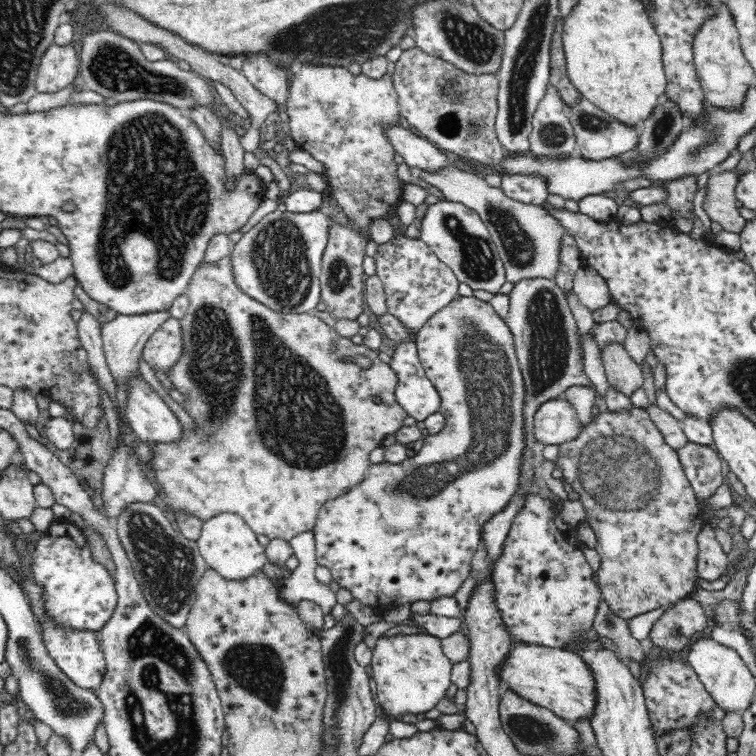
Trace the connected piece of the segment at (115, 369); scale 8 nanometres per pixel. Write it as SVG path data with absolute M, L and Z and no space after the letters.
M169 310L163 311L162 313L149 313L135 316L119 315L116 316L112 322L101 324L101 336L102 341L104 341L104 357L106 357L108 371L112 372L112 377L114 377L116 400L124 420L127 419L126 400L128 400L128 380L132 379L135 375L141 374L140 358L142 349L152 337L152 334L154 334L156 330L159 330L160 326L162 326L168 318L171 318Z

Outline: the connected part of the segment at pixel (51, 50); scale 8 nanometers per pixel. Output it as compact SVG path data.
M52 43L38 65L35 87L40 93L56 93L70 86L79 74L79 57L72 45Z

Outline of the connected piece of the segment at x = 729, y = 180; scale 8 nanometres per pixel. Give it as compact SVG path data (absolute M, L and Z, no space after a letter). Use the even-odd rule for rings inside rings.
M736 168L726 172L712 172L707 182L708 192L702 206L710 219L721 224L723 230L739 234L747 220L736 207L736 184L738 184Z

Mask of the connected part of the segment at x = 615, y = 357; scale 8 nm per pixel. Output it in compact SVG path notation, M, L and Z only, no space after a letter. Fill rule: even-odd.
M611 343L601 353L609 386L630 398L642 386L643 373L640 365L632 361L622 343Z

